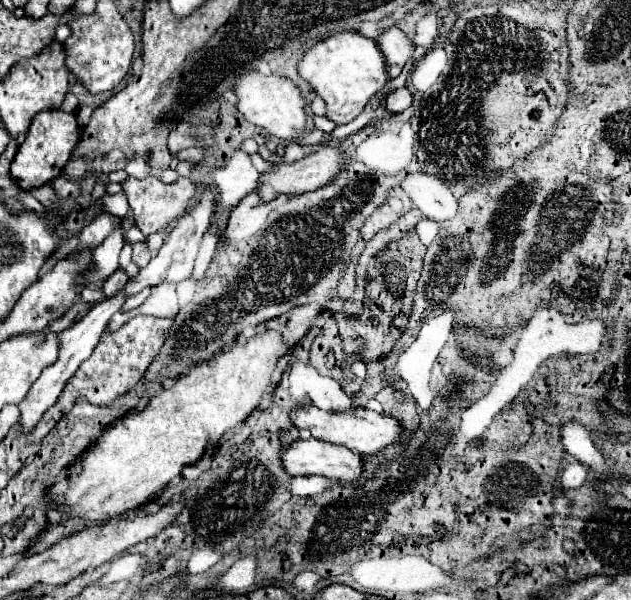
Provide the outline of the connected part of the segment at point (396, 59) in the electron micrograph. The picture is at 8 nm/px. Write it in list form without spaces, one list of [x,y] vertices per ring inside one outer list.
[[[395,26],[387,28],[381,36],[375,38],[375,42],[379,42],[379,50],[383,52],[383,58],[387,60],[387,74],[391,78],[397,78],[403,66],[411,60],[415,46],[411,44],[411,40],[407,40],[405,32],[401,32]]]

